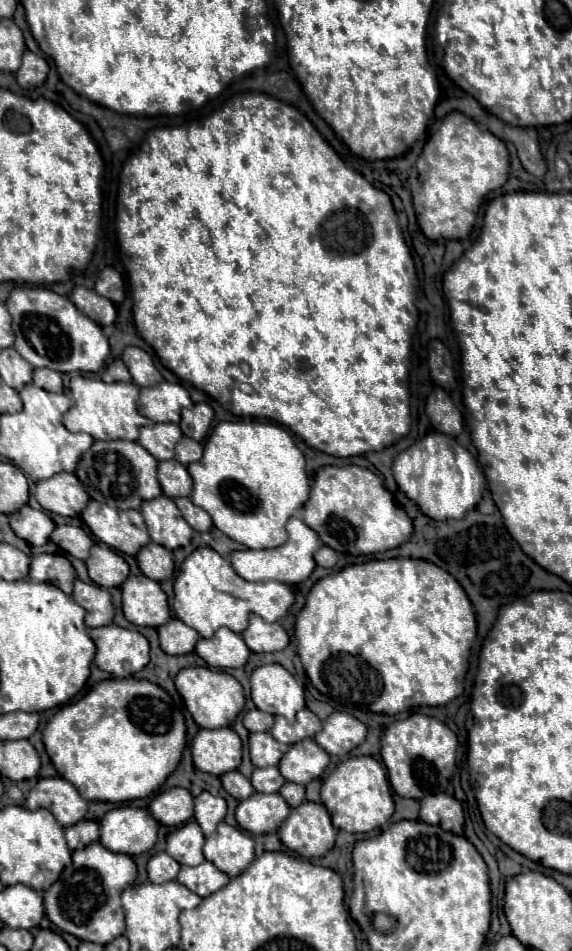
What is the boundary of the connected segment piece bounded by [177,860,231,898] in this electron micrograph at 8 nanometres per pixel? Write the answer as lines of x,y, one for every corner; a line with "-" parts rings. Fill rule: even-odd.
205,860
199,866
181,866
177,880
197,896
205,898
229,884
231,878
225,872
221,872
213,862

